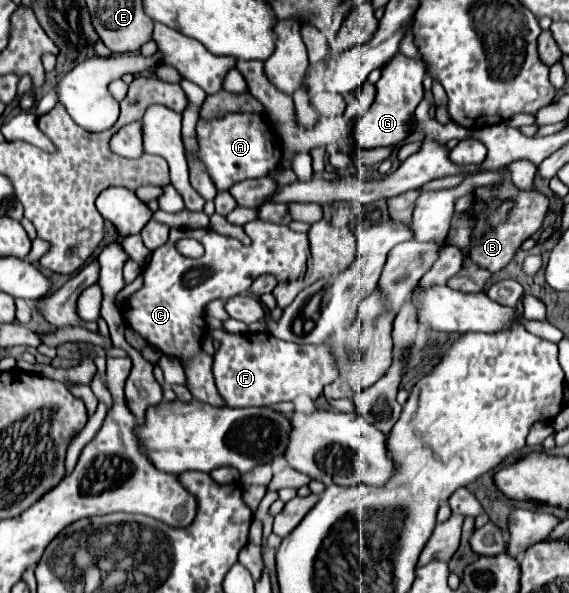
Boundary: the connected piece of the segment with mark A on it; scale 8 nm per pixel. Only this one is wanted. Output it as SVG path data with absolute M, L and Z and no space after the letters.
M236 113L220 121L198 121L196 133L200 143L198 157L206 163L216 189L230 189L230 185L234 185L236 181L264 177L274 171L282 159L278 137L272 133L266 119L262 119L260 115Z

